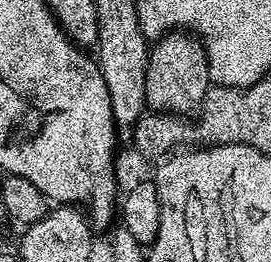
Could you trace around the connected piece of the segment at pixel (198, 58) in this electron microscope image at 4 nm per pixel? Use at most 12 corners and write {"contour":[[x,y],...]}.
{"contour":[[174,32],[149,51],[145,105],[196,115],[211,87],[200,38]]}

